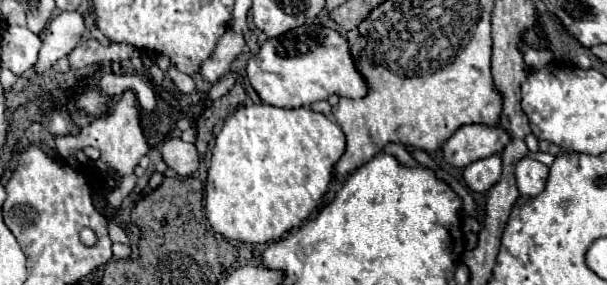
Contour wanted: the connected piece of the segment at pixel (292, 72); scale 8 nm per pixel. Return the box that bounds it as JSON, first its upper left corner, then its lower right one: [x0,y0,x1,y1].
[247,25,367,109]

